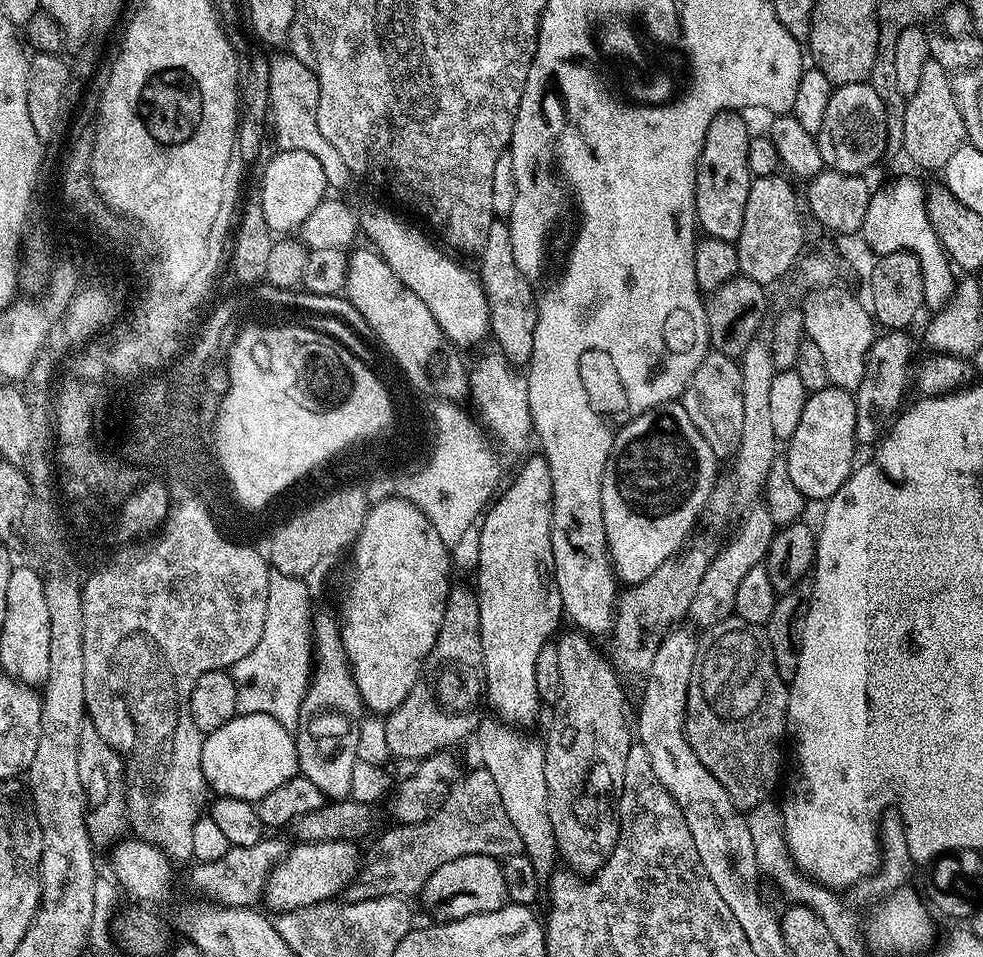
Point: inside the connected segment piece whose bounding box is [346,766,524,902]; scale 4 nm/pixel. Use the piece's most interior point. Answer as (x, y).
(472, 820)

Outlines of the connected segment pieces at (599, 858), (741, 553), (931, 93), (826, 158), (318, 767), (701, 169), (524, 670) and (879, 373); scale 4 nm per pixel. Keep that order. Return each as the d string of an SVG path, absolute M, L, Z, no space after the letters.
M579 630L572 632L561 631L555 637L554 642L558 646L558 667L562 677L562 690L558 702L551 709L552 721L548 724L548 737L543 737L544 761L546 762L546 790L548 791L548 809L550 810L550 826L554 826L554 838L556 839L556 850L561 861L564 860L571 871L584 878L591 878L600 871L600 867L608 861L610 854L614 854L614 846L618 842L620 833L620 795L624 785L624 775L626 774L626 754L630 754L630 746L634 743L634 732L630 727L630 716L628 720L628 708L624 705L624 688L620 685L621 677L614 667L611 659L604 656L595 648L593 641L585 633Z
M756 503L758 504L745 514L740 529L736 533L735 531L731 533L730 539L710 562L706 575L698 586L694 602L690 602L688 616L693 620L691 621L693 625L717 624L733 615L734 597L738 595L738 586L741 585L742 578L746 578L746 574L754 565L765 563L770 542L775 538L778 526L770 518L770 510L763 503Z
M929 58L922 69L918 90L907 97L904 105L904 143L905 152L920 168L943 170L946 162L966 142L966 126L962 122L962 110L954 98L952 76L937 60Z
M867 82L833 87L822 128L814 135L825 169L845 172L847 176L867 173L867 168L874 167L889 151L884 103Z
M317 611L312 622L312 646L314 667L312 680L308 683L308 693L302 702L298 722L294 729L296 749L300 759L299 775L310 778L318 790L329 801L346 800L350 797L350 770L354 763L354 720L352 724L352 700L354 704L354 685L352 668L348 665L346 650L342 646L339 623L328 612Z
M739 111L719 112L706 130L706 142L702 142L700 165L696 167L696 222L705 237L713 240L736 241L742 230L742 214L746 214L746 198L750 195L750 186L754 179L750 166L746 162L750 131Z
M535 454L520 468L520 473L512 480L512 485L508 489L505 487L499 493L498 499L485 511L486 522L483 523L481 546L479 549L478 562L475 568L474 591L478 610L480 611L480 630L482 644L482 658L484 659L484 687L486 689L486 700L497 717L503 720L505 724L513 726L525 726L524 724L532 724L536 720L536 715L542 709L542 701L538 694L538 682L534 682L534 666L538 662L538 654L542 650L542 646L546 646L557 635L558 629L561 627L560 620L564 616L564 607L562 606L562 598L558 594L558 586L556 585L556 574L552 570L552 479L550 478L550 466L544 461L543 455Z
M888 330L877 335L870 346L864 367L864 377L862 382L858 382L854 393L856 398L854 434L857 445L864 446L872 443L875 445L888 431L905 403L904 391L910 388L908 366L912 362L912 340L908 335L909 333L904 330Z

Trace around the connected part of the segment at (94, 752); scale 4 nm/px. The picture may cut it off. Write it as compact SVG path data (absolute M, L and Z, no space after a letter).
M88 722L78 742L78 778L86 793L84 824L97 849L111 849L129 831L128 807L124 805L124 760Z

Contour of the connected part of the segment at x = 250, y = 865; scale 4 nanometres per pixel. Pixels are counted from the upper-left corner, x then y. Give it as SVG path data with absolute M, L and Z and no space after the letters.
M263 838L254 846L231 847L217 861L197 863L192 872L192 884L205 896L205 901L222 908L250 908L261 903L264 887L272 867L286 854L286 844Z

